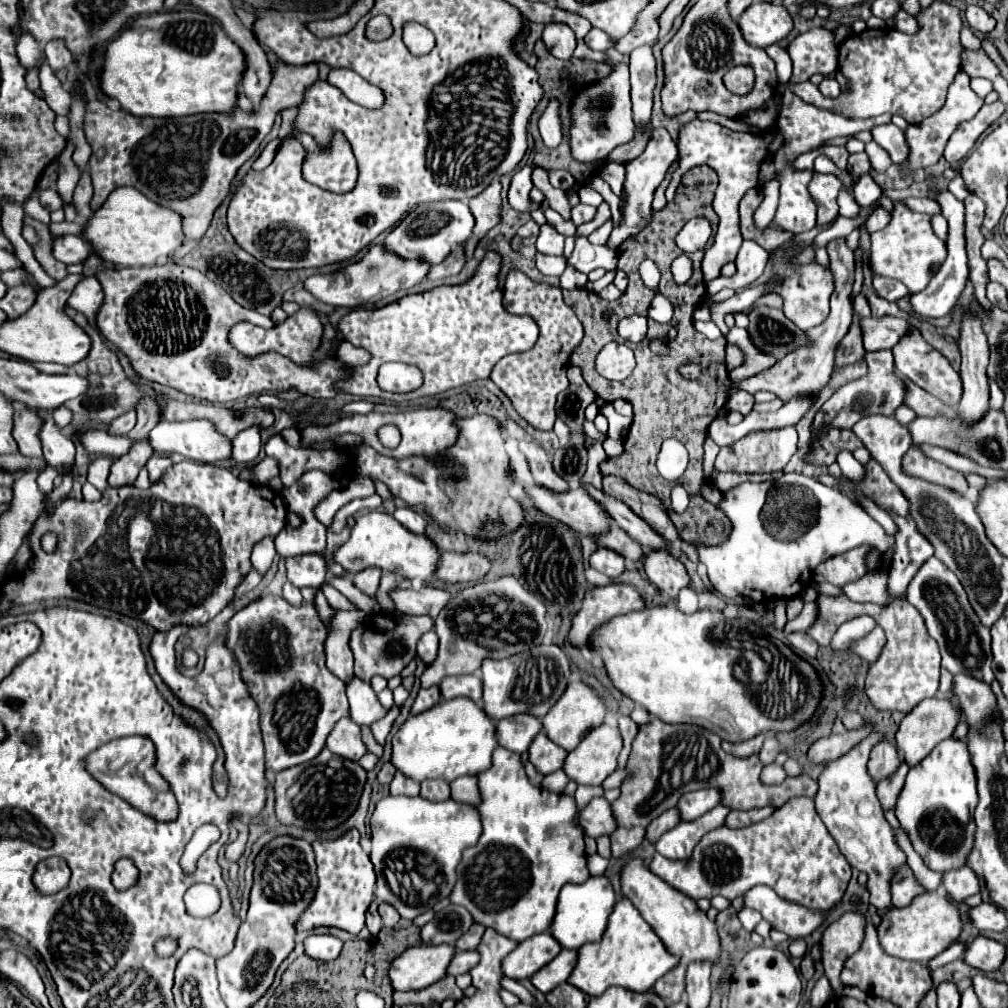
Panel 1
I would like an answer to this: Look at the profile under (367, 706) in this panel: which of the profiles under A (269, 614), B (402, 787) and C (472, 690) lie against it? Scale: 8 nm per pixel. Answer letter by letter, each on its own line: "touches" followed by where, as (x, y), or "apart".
A: touches (347, 699)
B: apart
C: apart

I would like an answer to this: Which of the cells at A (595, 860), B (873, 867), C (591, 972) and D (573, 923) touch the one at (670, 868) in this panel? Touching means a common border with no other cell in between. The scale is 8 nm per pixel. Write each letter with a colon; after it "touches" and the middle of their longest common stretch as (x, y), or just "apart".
A: apart
B: touches (830, 834)
C: apart
D: apart

